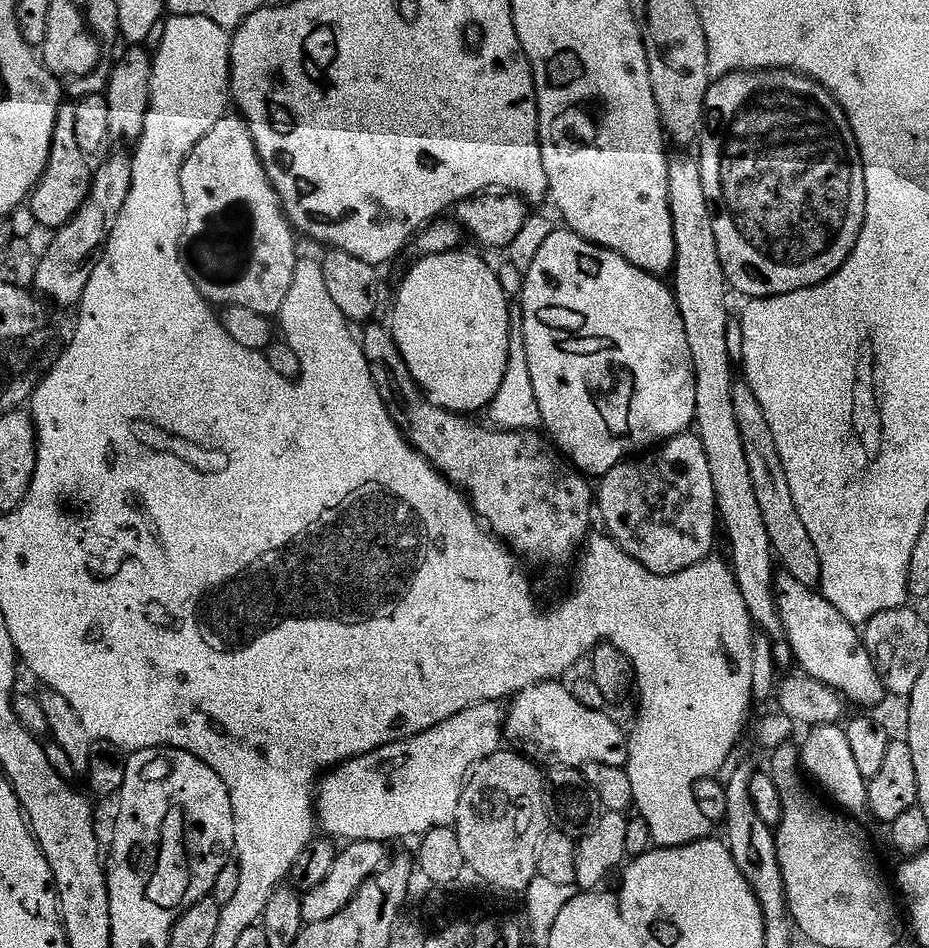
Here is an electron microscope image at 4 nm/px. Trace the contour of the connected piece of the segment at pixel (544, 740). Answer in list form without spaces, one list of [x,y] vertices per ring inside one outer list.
[[[556,678],[537,680],[507,701],[503,731],[507,747],[517,748],[527,756],[549,756],[552,762],[595,762],[623,757],[625,729],[620,729],[606,713],[583,704],[566,685],[560,683],[564,682]]]

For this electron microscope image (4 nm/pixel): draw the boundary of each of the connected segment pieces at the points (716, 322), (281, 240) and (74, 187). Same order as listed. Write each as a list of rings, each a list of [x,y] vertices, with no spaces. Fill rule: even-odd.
[[[695,155],[675,156],[668,161],[668,205],[672,218],[672,229],[674,230],[674,244],[676,246],[676,263],[670,273],[670,287],[676,298],[676,305],[682,314],[682,326],[686,326],[686,346],[690,346],[690,358],[694,366],[694,421],[695,435],[700,437],[702,450],[706,450],[706,462],[710,462],[710,482],[714,482],[714,498],[716,499],[716,515],[722,525],[722,532],[728,535],[728,548],[732,551],[730,555],[730,567],[736,578],[736,585],[742,594],[742,600],[746,602],[748,615],[752,617],[757,625],[760,624],[768,632],[779,633],[781,631],[780,615],[776,612],[776,590],[774,587],[774,553],[772,551],[772,539],[766,534],[766,525],[762,522],[762,510],[758,506],[758,498],[754,494],[754,482],[750,482],[750,466],[746,462],[746,450],[742,450],[742,434],[738,434],[738,418],[734,418],[734,398],[732,397],[732,360],[728,357],[728,295],[730,289],[724,278],[724,267],[718,254],[718,246],[714,242],[714,226],[712,225],[712,208],[708,205],[706,194],[702,190],[702,174],[700,173],[700,161]]]
[[[225,111],[224,115],[218,118],[218,122],[214,122],[214,126],[210,126],[210,130],[206,130],[206,134],[202,134],[202,138],[198,138],[198,142],[192,147],[192,153],[184,160],[184,169],[180,171],[180,181],[182,182],[184,205],[188,211],[186,228],[190,233],[190,240],[192,236],[192,245],[189,248],[187,245],[186,256],[190,261],[190,271],[197,286],[200,287],[200,292],[203,296],[207,296],[209,301],[215,302],[217,305],[220,303],[220,306],[233,304],[246,310],[258,310],[258,314],[266,317],[279,313],[282,302],[290,290],[290,282],[294,278],[294,266],[298,259],[298,251],[296,252],[296,239],[298,239],[298,236],[293,229],[292,223],[289,222],[288,216],[284,213],[284,208],[280,205],[280,196],[268,176],[267,169],[264,168],[263,161],[260,160],[260,154],[256,149],[252,131],[248,128],[248,121],[239,111]]]
[[[68,106],[56,117],[56,130],[52,134],[52,147],[48,156],[48,167],[45,168],[39,183],[30,194],[30,207],[37,218],[41,229],[55,230],[68,223],[80,205],[92,191],[94,164],[89,153],[78,146],[74,134],[74,107]]]

